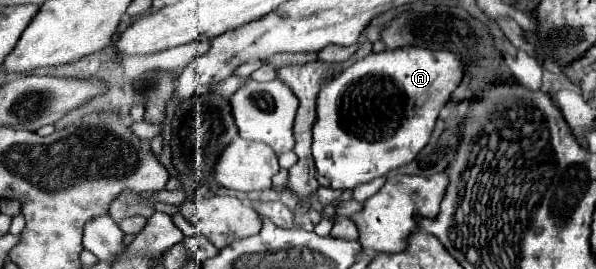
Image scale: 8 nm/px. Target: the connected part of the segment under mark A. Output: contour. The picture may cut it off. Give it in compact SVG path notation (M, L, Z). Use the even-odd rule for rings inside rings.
M403 46L379 54L371 52L335 78L327 80L317 96L317 120L313 124L313 160L319 184L337 190L351 190L357 184L409 164L429 144L435 120L447 104L449 94L461 84L465 68L465 62L461 62L451 50Z

